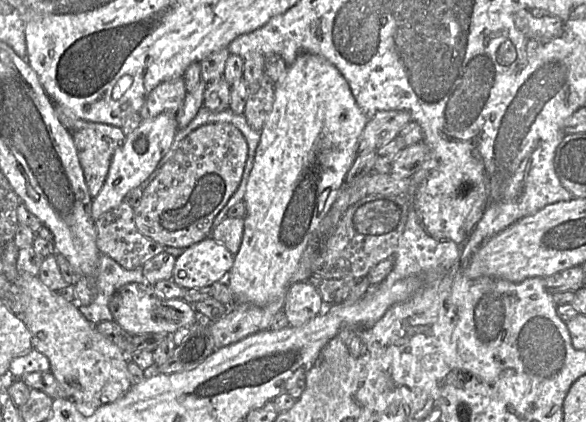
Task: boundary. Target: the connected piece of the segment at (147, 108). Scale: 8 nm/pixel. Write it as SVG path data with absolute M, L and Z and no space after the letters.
M183 76L163 81L150 91L138 113L142 119L149 119L164 112L176 114L186 94Z

